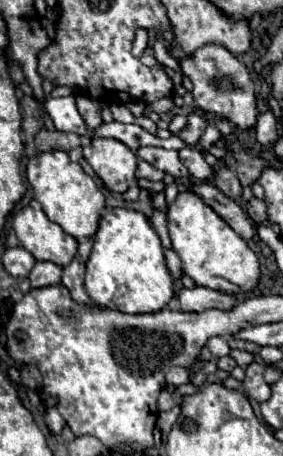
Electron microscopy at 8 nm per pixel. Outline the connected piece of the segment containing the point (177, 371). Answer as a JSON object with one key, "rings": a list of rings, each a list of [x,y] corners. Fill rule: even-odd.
{"rings":[[[172,367],[168,373],[166,373],[166,383],[168,385],[174,385],[174,387],[180,387],[184,383],[188,383],[188,371],[184,367]]]}

